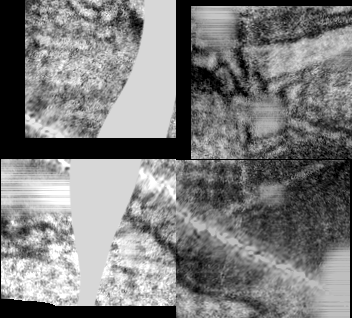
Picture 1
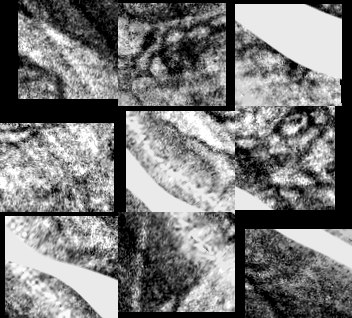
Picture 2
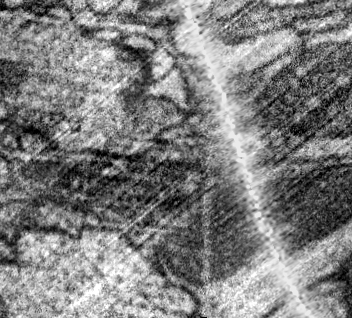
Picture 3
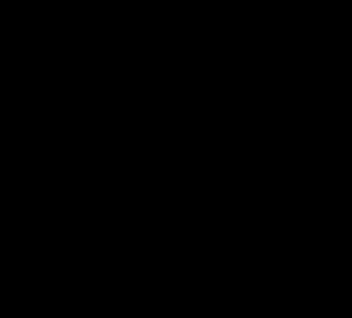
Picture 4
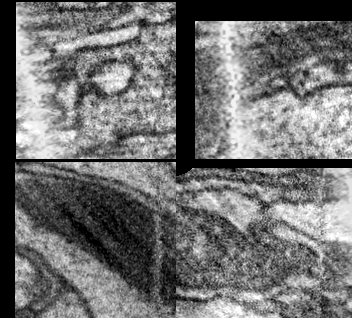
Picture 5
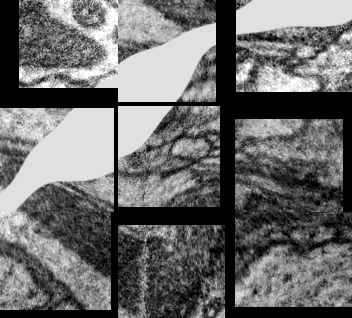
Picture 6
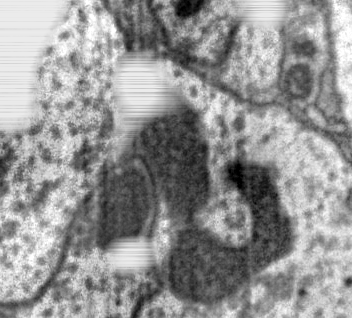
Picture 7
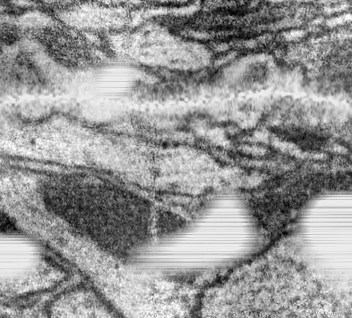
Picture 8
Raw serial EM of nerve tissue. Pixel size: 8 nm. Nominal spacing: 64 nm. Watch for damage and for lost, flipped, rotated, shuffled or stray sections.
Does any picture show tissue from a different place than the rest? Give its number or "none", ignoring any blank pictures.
7

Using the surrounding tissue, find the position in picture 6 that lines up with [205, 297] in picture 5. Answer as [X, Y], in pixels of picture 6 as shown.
[33, 81]

